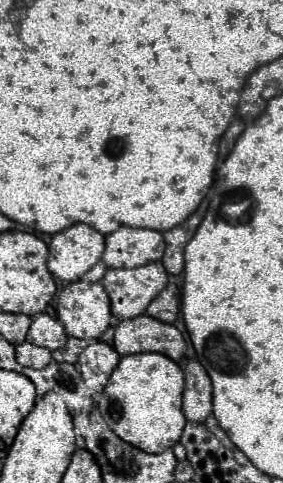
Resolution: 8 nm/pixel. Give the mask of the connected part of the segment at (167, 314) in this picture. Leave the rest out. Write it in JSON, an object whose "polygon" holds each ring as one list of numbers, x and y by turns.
{"polygon":[[169,284,149,306,147,314,163,320,163,322,173,322,179,310,179,288,175,284]]}

